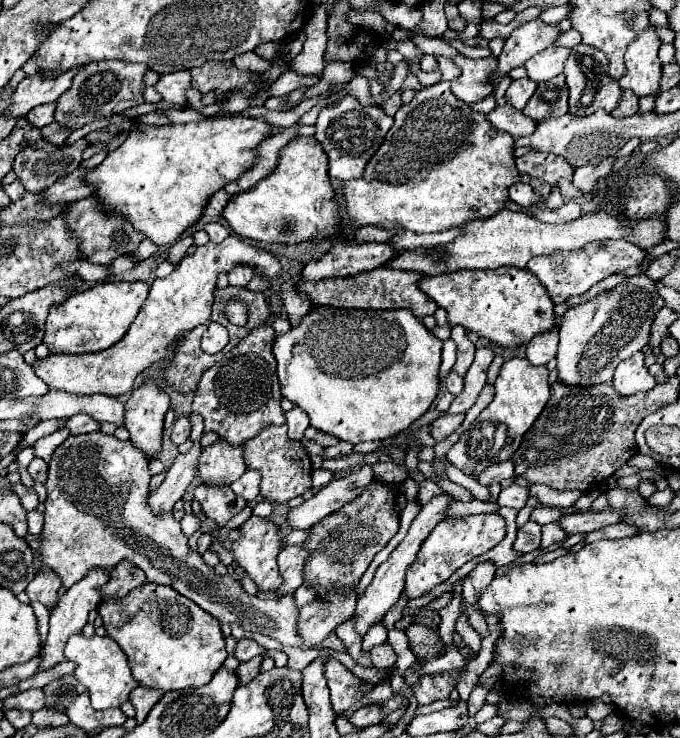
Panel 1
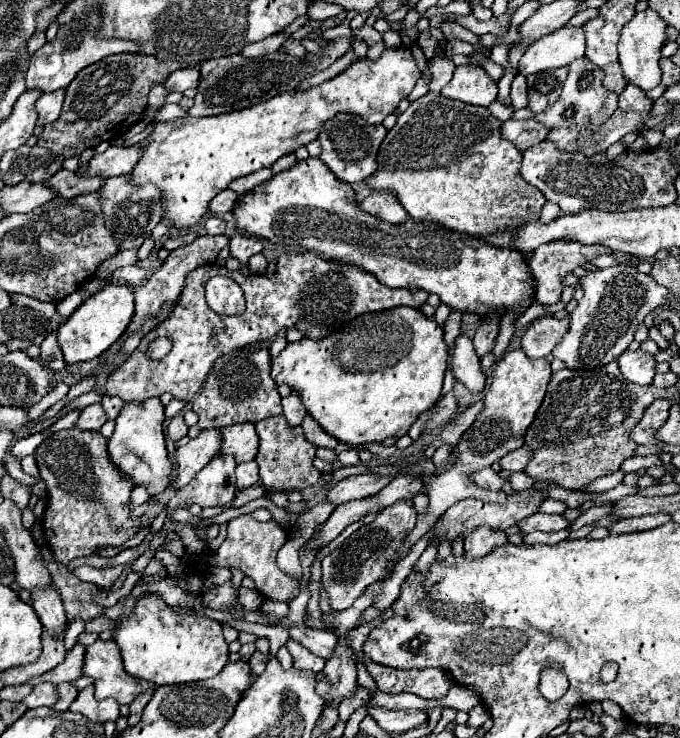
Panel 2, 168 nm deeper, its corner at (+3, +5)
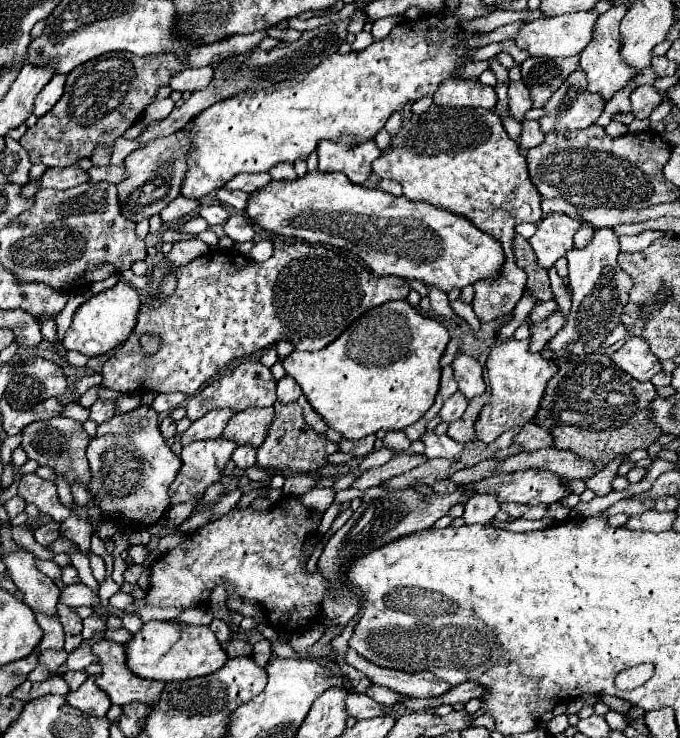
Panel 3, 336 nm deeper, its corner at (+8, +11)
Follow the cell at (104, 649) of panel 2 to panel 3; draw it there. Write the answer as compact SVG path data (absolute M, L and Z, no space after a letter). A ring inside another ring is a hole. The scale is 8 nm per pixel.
M101 640L93 646L93 652L99 656L99 664L103 668L101 676L97 676L97 686L109 694L113 704L125 706L131 702L141 702L153 706L159 702L165 684L135 676L127 666L125 646L111 640Z

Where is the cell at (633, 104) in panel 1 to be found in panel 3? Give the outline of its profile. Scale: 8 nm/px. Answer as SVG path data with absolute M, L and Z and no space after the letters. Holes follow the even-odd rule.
M639 86L631 92L631 112L635 118L649 118L653 108L663 102L663 94L655 86Z

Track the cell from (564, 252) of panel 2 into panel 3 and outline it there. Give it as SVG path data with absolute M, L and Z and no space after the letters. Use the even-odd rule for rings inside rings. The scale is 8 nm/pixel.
M549 214L537 224L537 232L529 238L535 250L537 264L549 270L559 258L563 258L573 248L573 234L579 230L581 222L567 214Z

